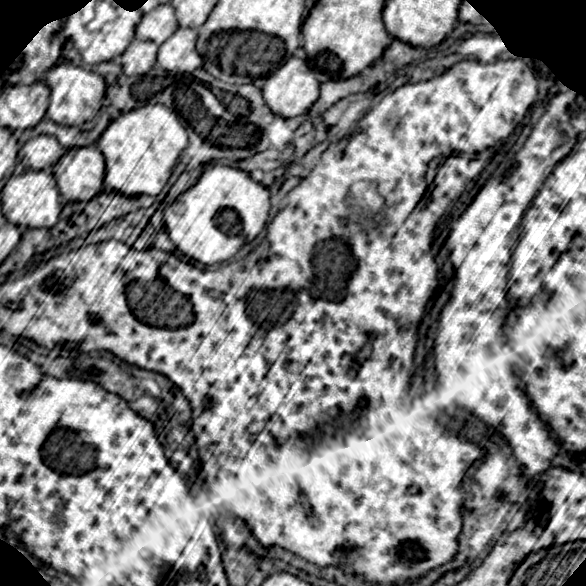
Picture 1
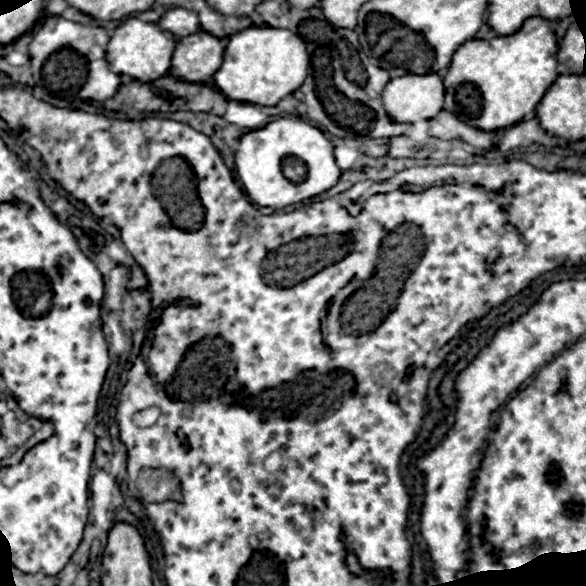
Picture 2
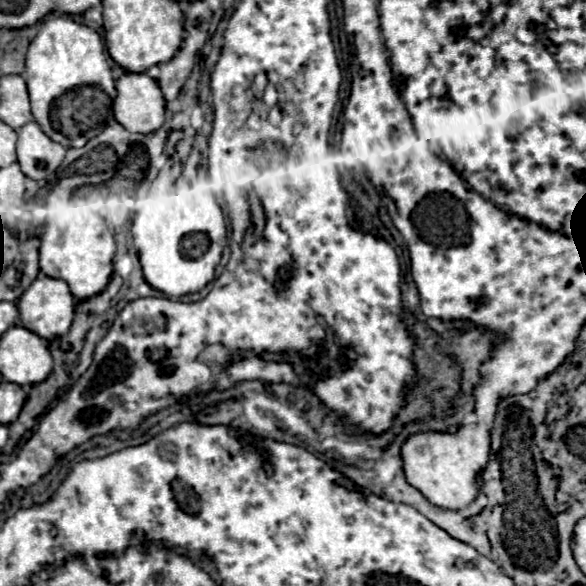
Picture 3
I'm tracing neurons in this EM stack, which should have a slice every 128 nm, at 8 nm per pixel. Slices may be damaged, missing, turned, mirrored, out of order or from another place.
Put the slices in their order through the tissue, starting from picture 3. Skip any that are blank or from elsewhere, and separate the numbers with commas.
3, 1, 2

